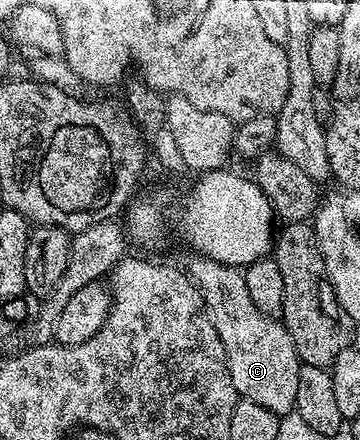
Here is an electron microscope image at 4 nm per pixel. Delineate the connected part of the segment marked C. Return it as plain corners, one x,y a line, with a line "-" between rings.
196,254
186,264
188,277
196,283
204,299
204,310
212,321
218,338
226,350
230,382
237,397
258,402
276,416
285,416
293,411
298,398
298,370
301,362
294,350
294,342
283,323
275,316
262,314
246,290
244,273
222,262

